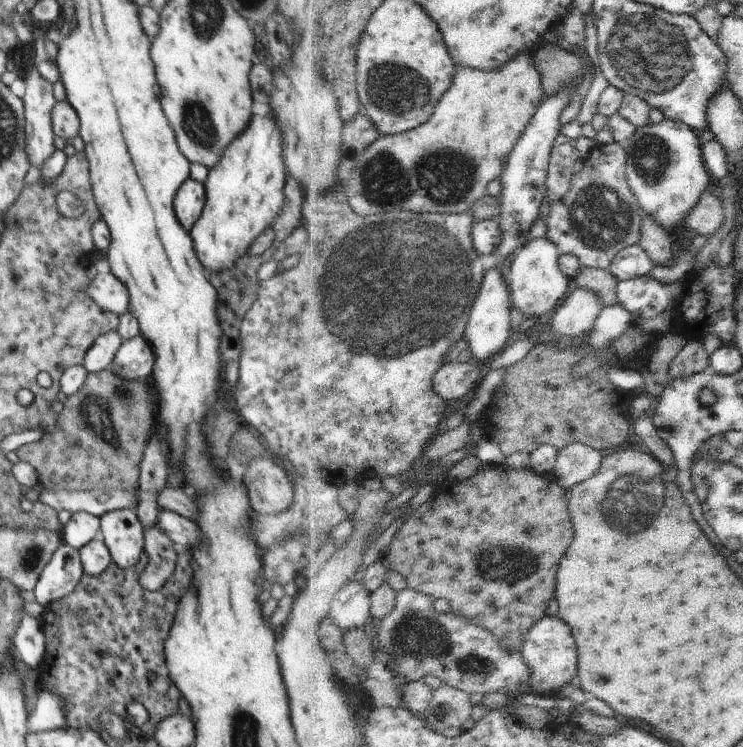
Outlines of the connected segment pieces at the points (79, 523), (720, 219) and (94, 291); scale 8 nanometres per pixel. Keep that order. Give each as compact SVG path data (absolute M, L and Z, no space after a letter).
M78 511L77 513L71 513L70 520L62 528L60 535L62 542L79 549L88 544L94 537L98 537L100 530L99 517L84 511Z
M708 191L704 193L699 205L686 222L689 230L695 230L708 238L717 235L724 224L726 224L724 202L716 194Z
M111 272L98 273L89 282L87 294L102 310L117 315L128 310L128 290Z

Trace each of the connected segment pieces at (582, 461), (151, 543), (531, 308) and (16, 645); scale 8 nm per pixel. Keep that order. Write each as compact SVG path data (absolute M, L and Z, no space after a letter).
M574 443L561 450L554 473L560 486L571 491L602 468L604 452L586 443Z
M157 524L152 528L144 529L143 535L144 550L148 553L149 561L139 581L144 589L157 591L174 574L178 548L167 537L167 534L157 527Z
M547 236L532 240L523 246L511 266L510 286L513 290L513 304L527 318L539 319L550 312L558 311L572 279L561 269L561 250Z
M25 613L21 625L12 637L14 656L22 658L28 667L40 668L46 654L46 639L41 621Z

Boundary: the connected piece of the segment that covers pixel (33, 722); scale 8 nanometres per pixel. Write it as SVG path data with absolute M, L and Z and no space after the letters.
M41 691L27 717L28 730L45 731L67 726L63 698L52 691Z

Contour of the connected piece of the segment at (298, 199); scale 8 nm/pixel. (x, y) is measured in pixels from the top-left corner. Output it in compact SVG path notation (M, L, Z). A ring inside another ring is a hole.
M287 175L284 187L285 201L280 214L274 219L273 229L275 239L273 240L272 250L280 244L291 232L296 230L301 224L301 208L303 197L301 184L292 176Z

